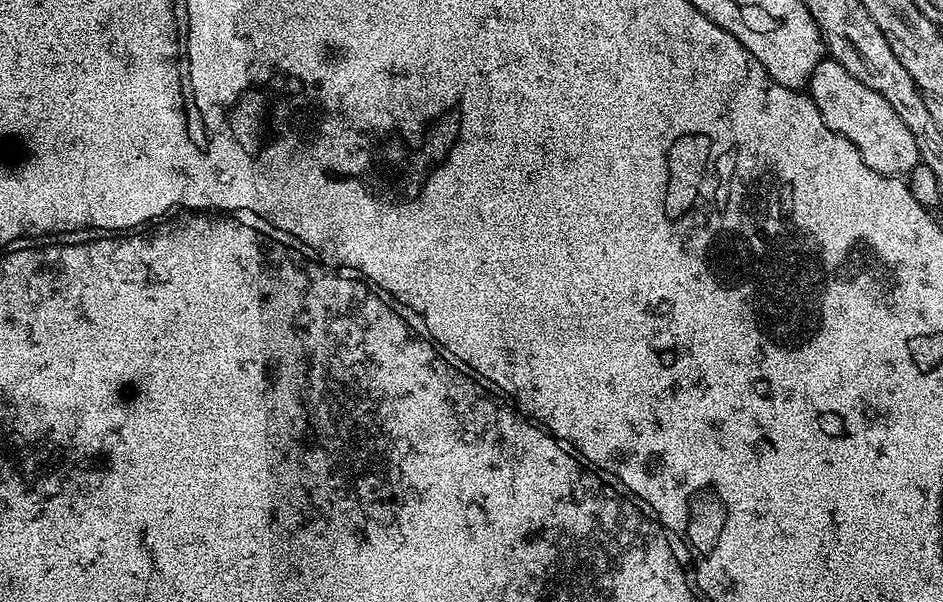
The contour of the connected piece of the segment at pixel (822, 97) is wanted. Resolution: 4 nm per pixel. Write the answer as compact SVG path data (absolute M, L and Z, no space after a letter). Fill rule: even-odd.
M825 58L814 70L806 85L807 95L818 106L822 114L822 122L830 126L842 138L846 138L862 154L862 162L870 166L870 170L878 170L883 176L907 177L912 167L921 163L920 150L914 134L910 134L910 126L894 114L894 106L878 94L878 90L870 90L850 70L846 70L837 60Z

